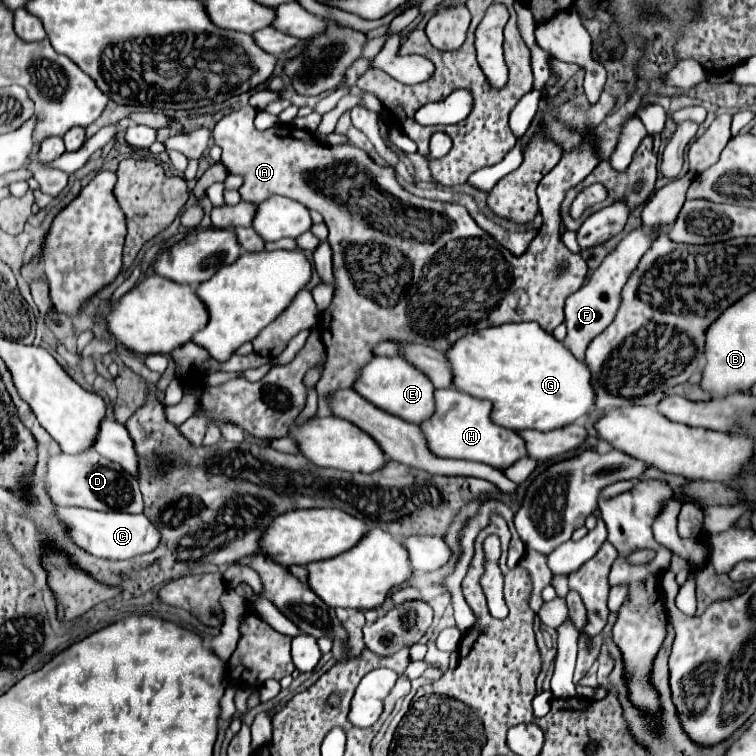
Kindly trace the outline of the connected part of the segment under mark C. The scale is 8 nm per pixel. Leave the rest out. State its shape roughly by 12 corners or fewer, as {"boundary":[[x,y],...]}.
{"boundary":[[58,508],[72,540],[108,560],[154,552],[144,514]]}

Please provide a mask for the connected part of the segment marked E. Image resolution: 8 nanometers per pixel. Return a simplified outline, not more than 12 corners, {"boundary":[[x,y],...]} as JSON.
{"boundary":[[376,356],[354,390],[412,424],[436,412],[432,380]]}

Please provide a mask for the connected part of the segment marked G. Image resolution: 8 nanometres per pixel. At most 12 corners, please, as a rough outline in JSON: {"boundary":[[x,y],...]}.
{"boundary":[[536,322],[458,340],[454,386],[512,430],[596,404],[592,372]]}

